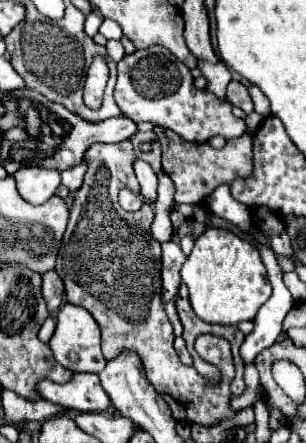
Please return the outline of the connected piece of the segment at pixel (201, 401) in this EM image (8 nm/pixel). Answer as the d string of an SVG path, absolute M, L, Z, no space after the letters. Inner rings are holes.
M129 140L119 144L93 144L89 152L85 152L83 162L87 164L87 172L71 206L55 272L65 284L67 302L83 306L97 320L103 334L103 356L107 360L117 356L123 348L139 352L147 380L165 398L177 422L213 424L235 414L227 406L231 380L235 376L231 346L226 339L211 334L201 334L195 340L199 342L199 356L221 371L218 384L209 384L195 368L181 364L173 348L173 328L161 300L161 244L153 240L149 230L153 206L143 204L137 214L127 214L117 204L119 190L139 190L133 170L135 160L137 156Z

